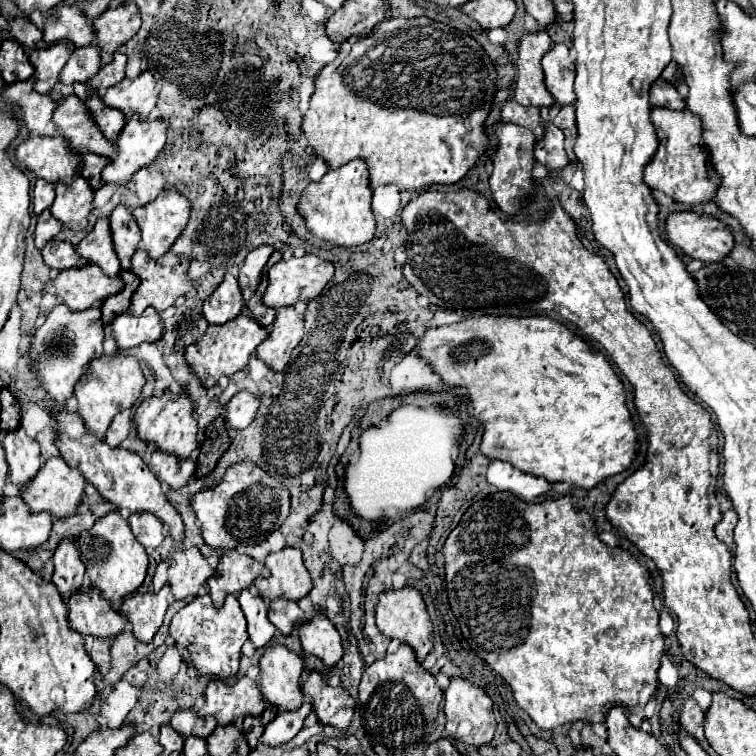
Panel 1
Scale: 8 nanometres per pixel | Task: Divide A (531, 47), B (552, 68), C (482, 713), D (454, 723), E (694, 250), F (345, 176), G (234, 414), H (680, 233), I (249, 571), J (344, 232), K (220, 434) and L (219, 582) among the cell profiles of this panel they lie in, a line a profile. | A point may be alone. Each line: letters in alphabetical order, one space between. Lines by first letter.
A
B
C D
E H
F J
G
I L
K

